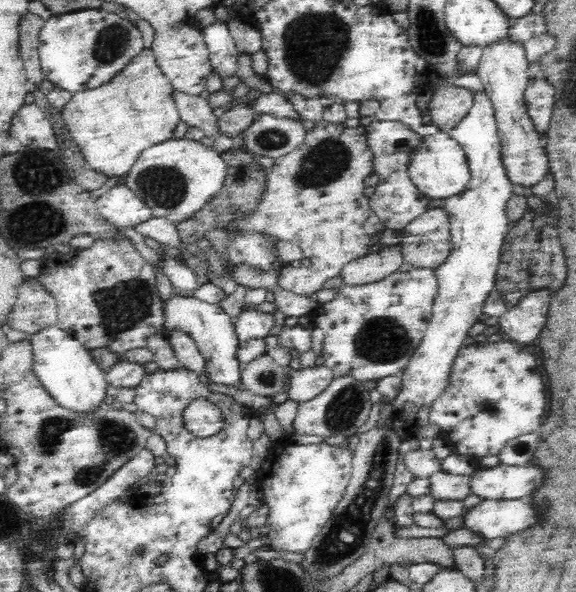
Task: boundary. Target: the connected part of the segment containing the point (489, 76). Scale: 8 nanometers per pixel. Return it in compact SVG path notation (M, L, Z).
M506 36L483 47L479 64L475 69L494 110L498 135L502 142L502 162L504 162L507 176L512 180L513 185L529 188L544 177L550 166L545 142L528 115L523 96L529 82L530 64L524 42Z

